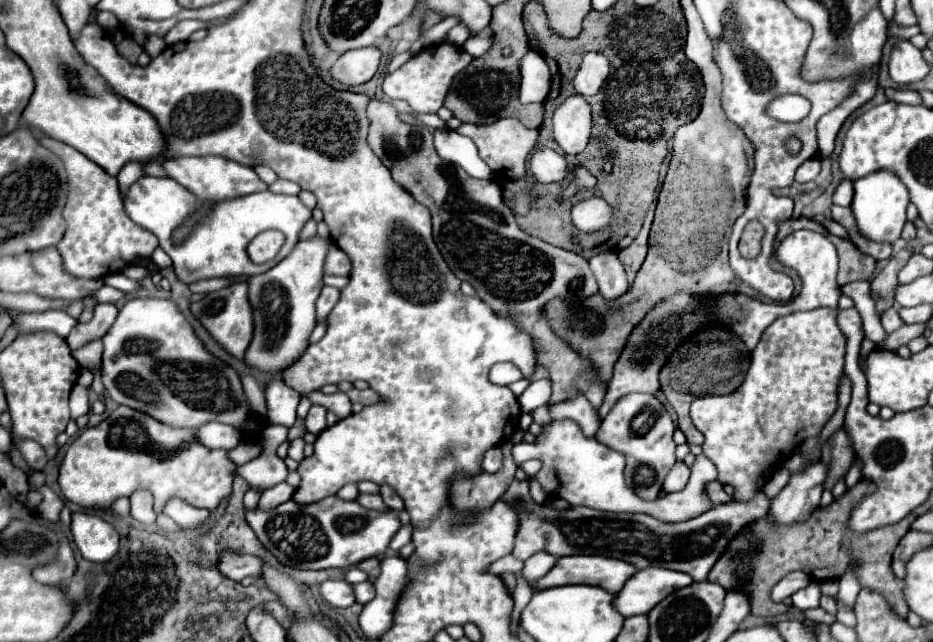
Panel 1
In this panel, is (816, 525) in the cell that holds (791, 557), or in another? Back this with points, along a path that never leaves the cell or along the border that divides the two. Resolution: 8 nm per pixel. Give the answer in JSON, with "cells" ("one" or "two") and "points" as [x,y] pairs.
{"cells":"one","points":[[806,527]]}

